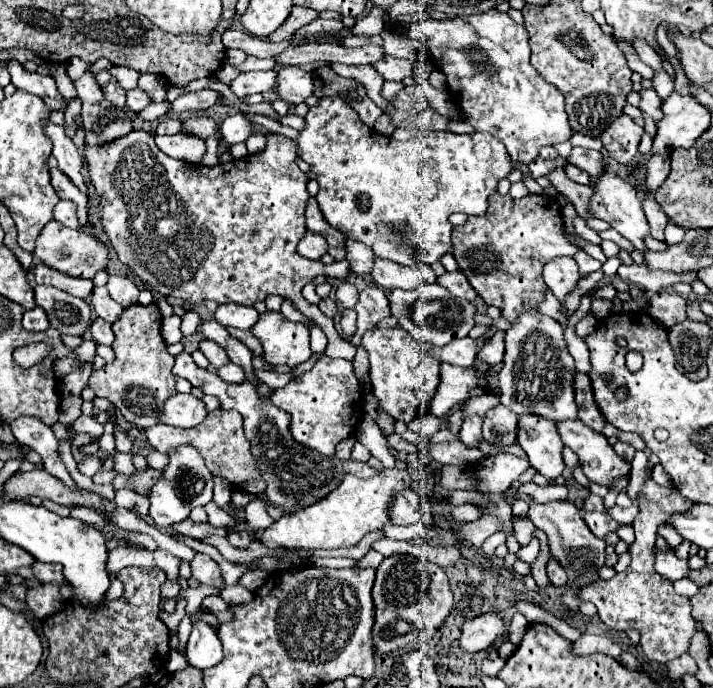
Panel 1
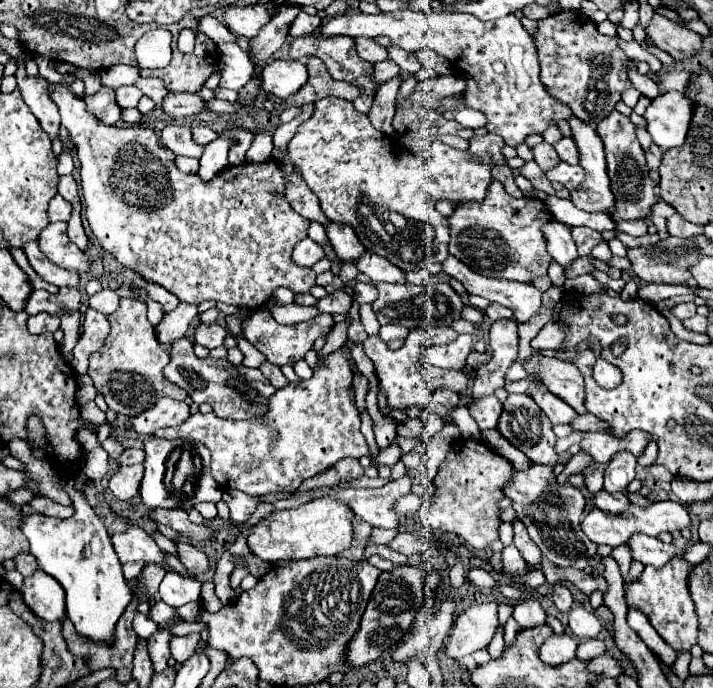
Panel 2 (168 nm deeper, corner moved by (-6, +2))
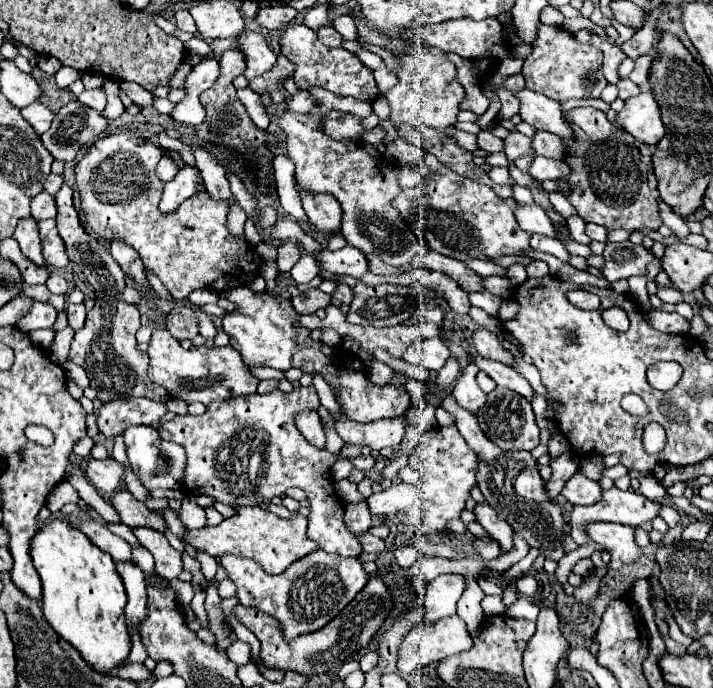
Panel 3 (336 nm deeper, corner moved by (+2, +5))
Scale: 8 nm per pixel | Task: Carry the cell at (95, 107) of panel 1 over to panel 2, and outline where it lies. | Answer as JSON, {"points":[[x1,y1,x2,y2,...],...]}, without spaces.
{"points":[[37,55,36,63,38,65,39,75,48,82,58,83,64,80,64,75,61,75,53,68,53,62,47,56]]}

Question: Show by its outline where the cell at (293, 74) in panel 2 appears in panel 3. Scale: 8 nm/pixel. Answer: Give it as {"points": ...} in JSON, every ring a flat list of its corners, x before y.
{"points":[[242,31,236,37,236,49,240,49,246,57,246,79,262,75,276,63,276,55,270,51,264,35,258,31]]}

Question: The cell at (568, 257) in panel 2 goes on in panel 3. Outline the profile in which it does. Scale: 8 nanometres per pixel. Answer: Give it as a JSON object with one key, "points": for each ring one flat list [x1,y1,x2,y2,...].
{"points":[[518,203,516,211,514,211,518,225,528,231,528,233,538,233,538,235,550,235,556,237,556,229,552,225,552,221,548,219,546,211,542,207,538,207,536,203]]}

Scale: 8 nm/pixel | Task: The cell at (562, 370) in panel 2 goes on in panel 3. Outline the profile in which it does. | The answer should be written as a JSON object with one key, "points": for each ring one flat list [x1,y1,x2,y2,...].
{"points":[[478,327,470,333,470,341,474,345,474,349,478,351,478,355,482,357,488,357,488,359,494,359,494,361,500,361,500,363,506,363,506,365,512,365,512,353,506,351,500,341,498,341,498,335,484,329,484,327]]}

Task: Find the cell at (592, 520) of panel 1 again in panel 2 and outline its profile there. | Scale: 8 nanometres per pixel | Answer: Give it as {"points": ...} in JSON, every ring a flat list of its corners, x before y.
{"points":[[658,502,658,504,652,504,648,508,640,508,640,506,631,504,626,512,622,514,612,514,604,512,604,510,598,510,594,508,592,512,588,512,582,520,582,526,584,526,584,532,586,536,596,542,596,544,608,544,608,546,620,546,620,544,626,544,628,538,632,538,632,534,636,532,644,532,648,536,658,536,662,532,674,532,674,530,690,530,692,526,692,518,688,514,688,510,678,504,678,502]]}

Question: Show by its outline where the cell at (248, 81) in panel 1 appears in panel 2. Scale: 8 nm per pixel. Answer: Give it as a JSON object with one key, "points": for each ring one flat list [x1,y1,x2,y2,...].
{"points":[[218,44,218,52,222,62,226,64,226,68,220,72,220,86,230,90,244,88,244,84,248,84,254,78,254,64,250,56,238,44]]}

